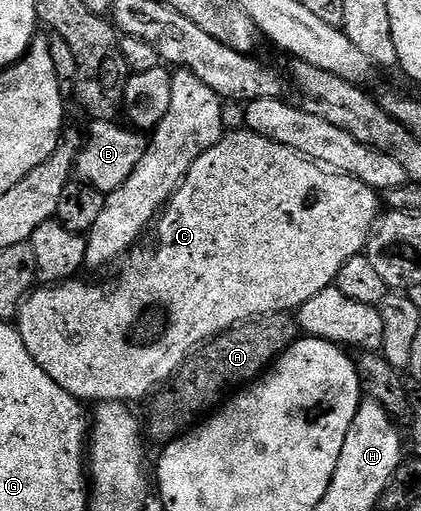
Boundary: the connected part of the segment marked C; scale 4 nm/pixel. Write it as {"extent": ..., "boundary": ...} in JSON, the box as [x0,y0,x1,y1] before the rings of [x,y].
{"extent":[17,128,381,404],"boundary":[[[240,128],[236,134],[224,133],[220,142],[213,144],[213,148],[209,148],[191,165],[189,172],[183,177],[183,183],[172,194],[170,202],[163,207],[153,226],[155,239],[152,242],[144,241],[136,245],[122,259],[123,271],[120,272],[116,282],[107,282],[104,286],[86,286],[85,283],[79,282],[80,280],[68,280],[55,285],[43,284],[32,289],[17,307],[19,335],[25,348],[29,348],[29,356],[33,356],[37,365],[74,398],[87,404],[101,402],[135,404],[138,398],[145,397],[146,399],[154,395],[164,384],[170,382],[179,373],[179,369],[182,368],[189,355],[198,351],[212,338],[218,338],[220,334],[234,330],[242,326],[244,322],[250,322],[256,318],[298,311],[299,307],[305,304],[305,300],[317,296],[317,292],[328,289],[341,272],[343,265],[350,258],[360,257],[364,253],[367,240],[371,237],[381,214],[379,198],[380,195],[361,180],[350,178],[347,174],[340,174],[330,168],[324,168],[320,163],[304,155],[296,154],[288,146],[261,136],[253,130]]]}

